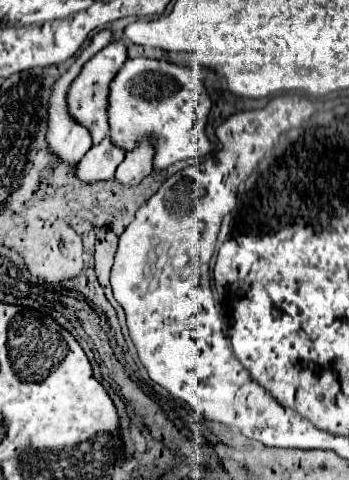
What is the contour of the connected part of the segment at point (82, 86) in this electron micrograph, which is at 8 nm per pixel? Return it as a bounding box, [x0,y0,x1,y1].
[69,40,127,144]

